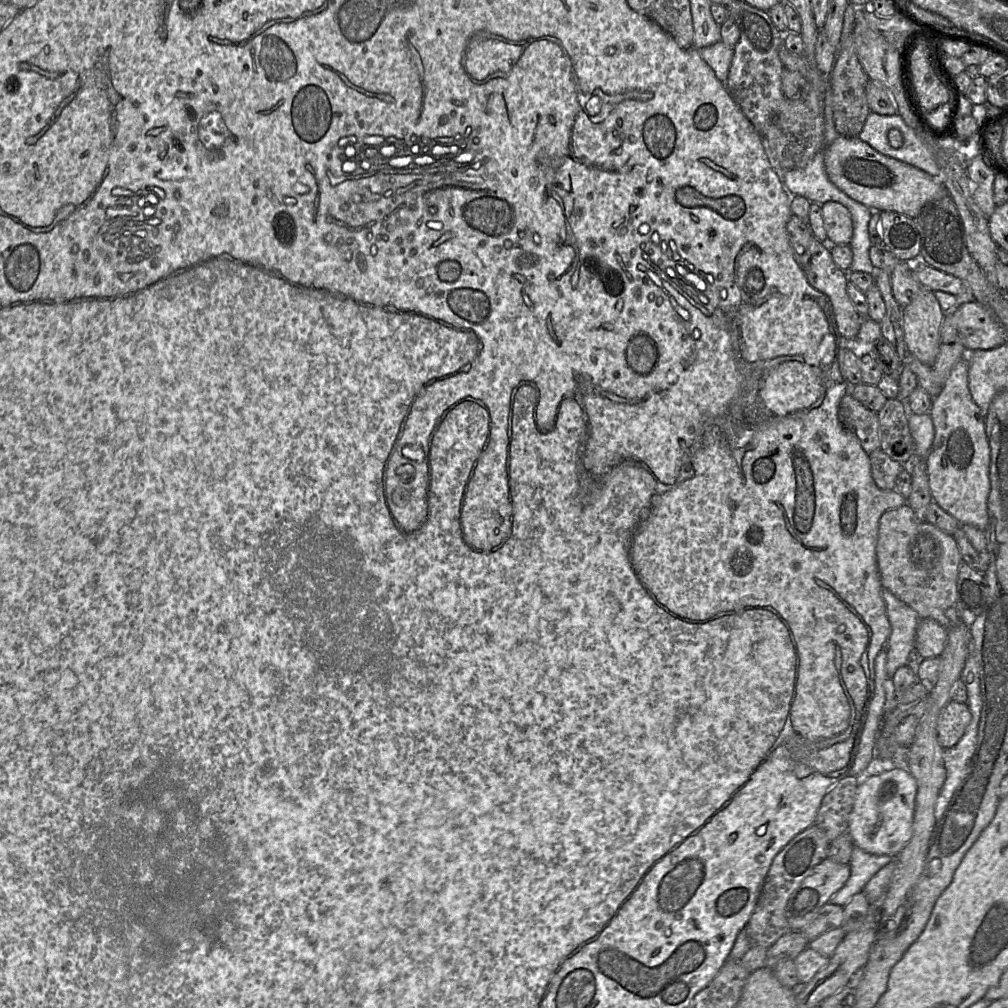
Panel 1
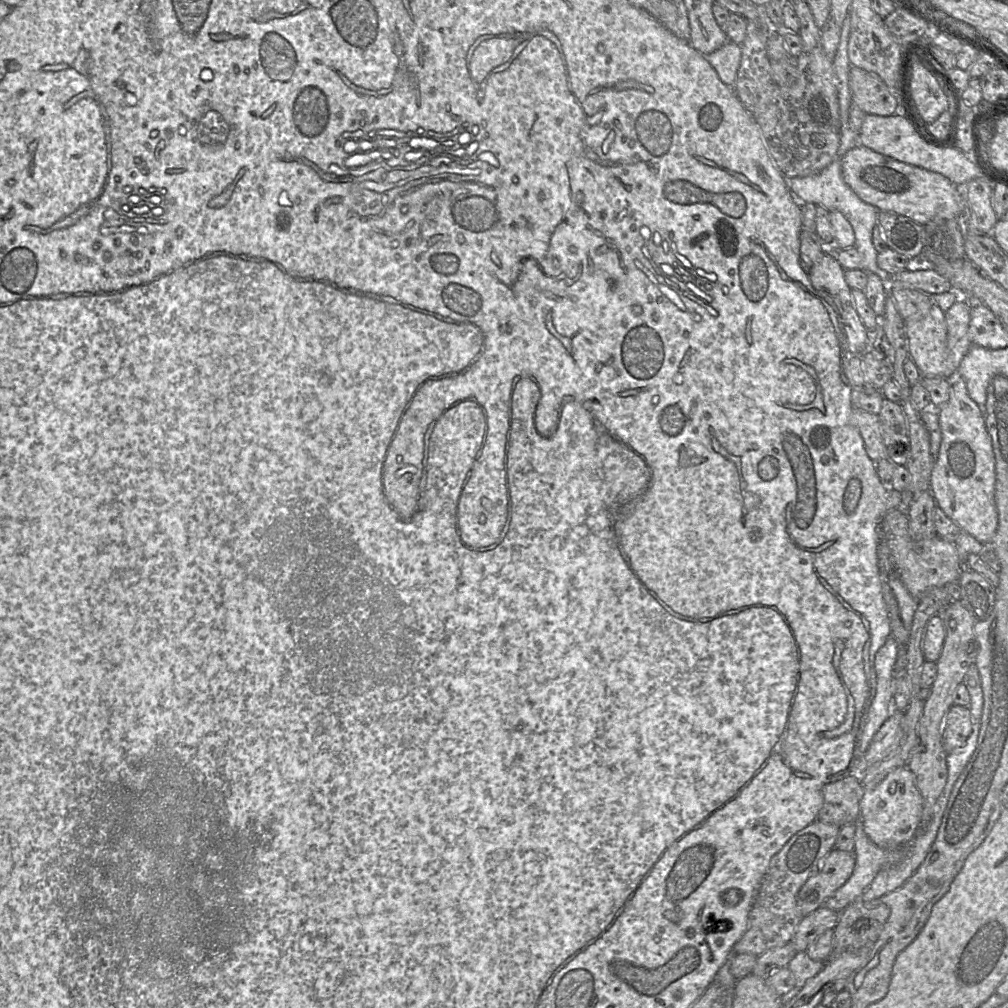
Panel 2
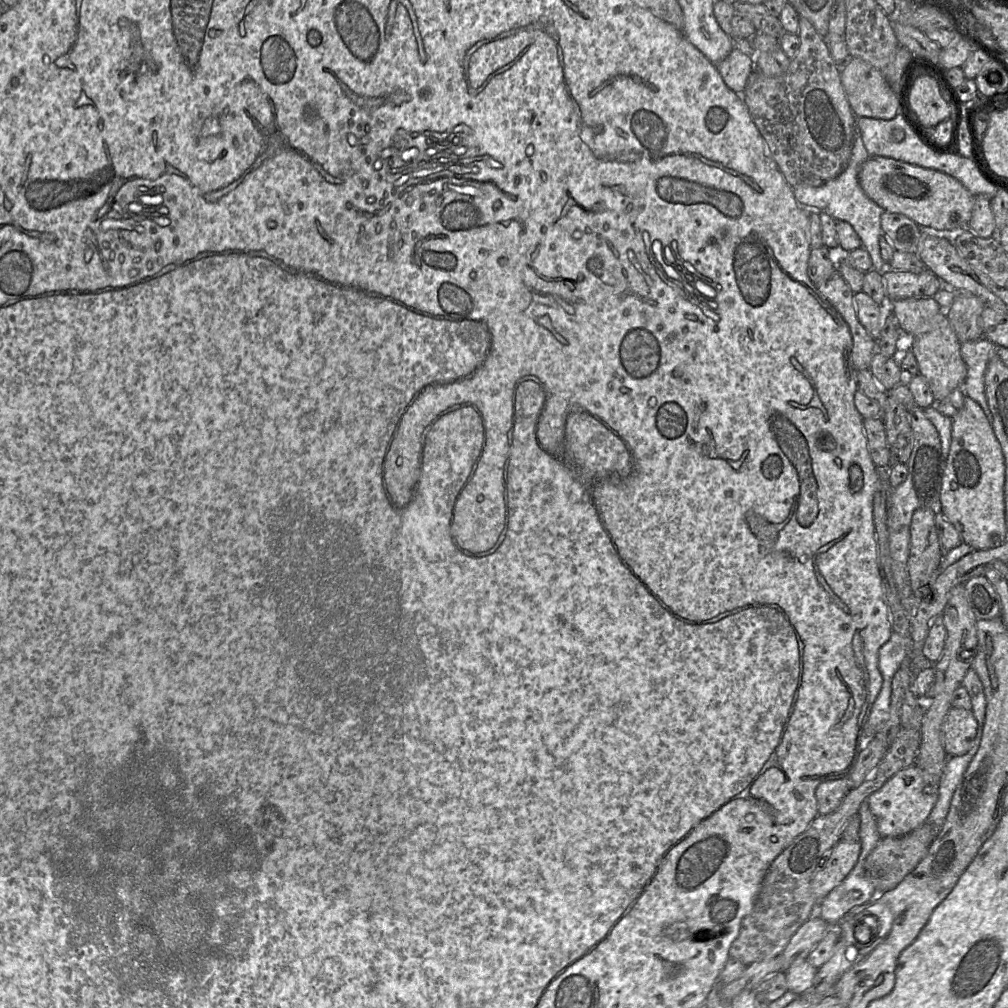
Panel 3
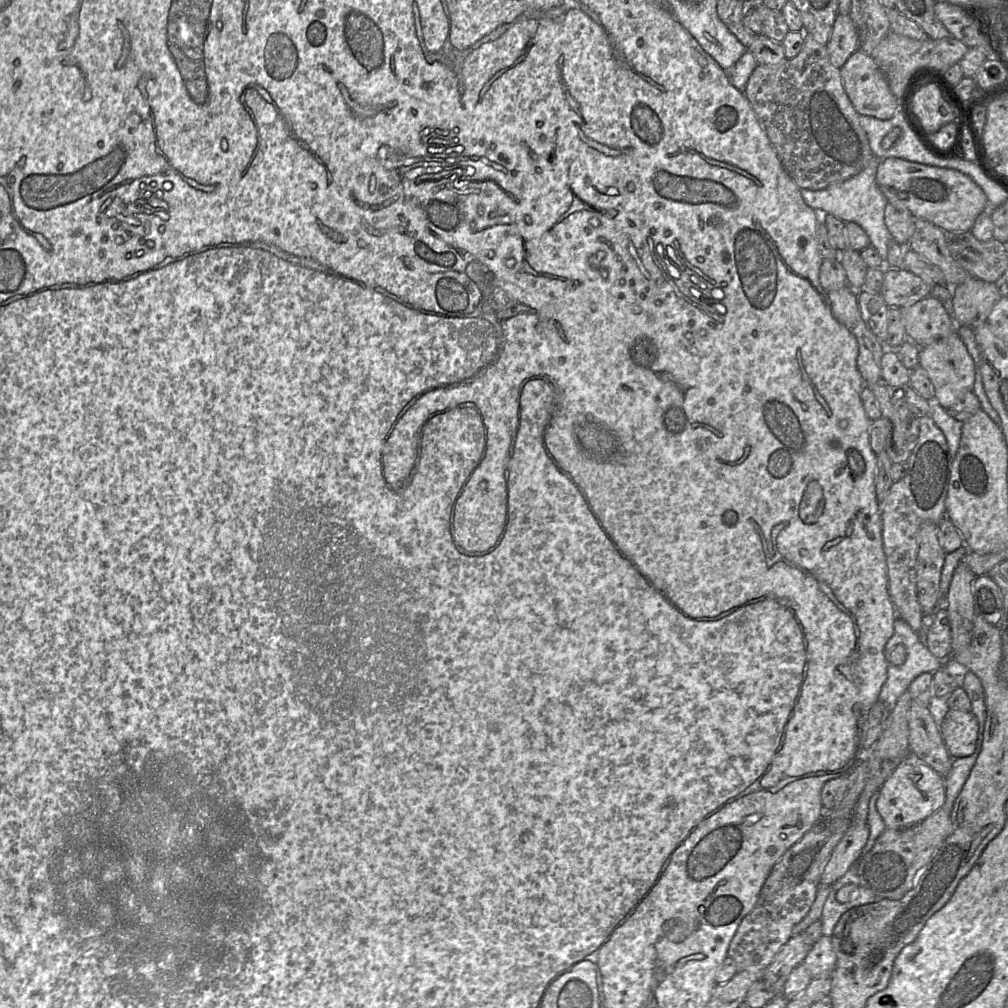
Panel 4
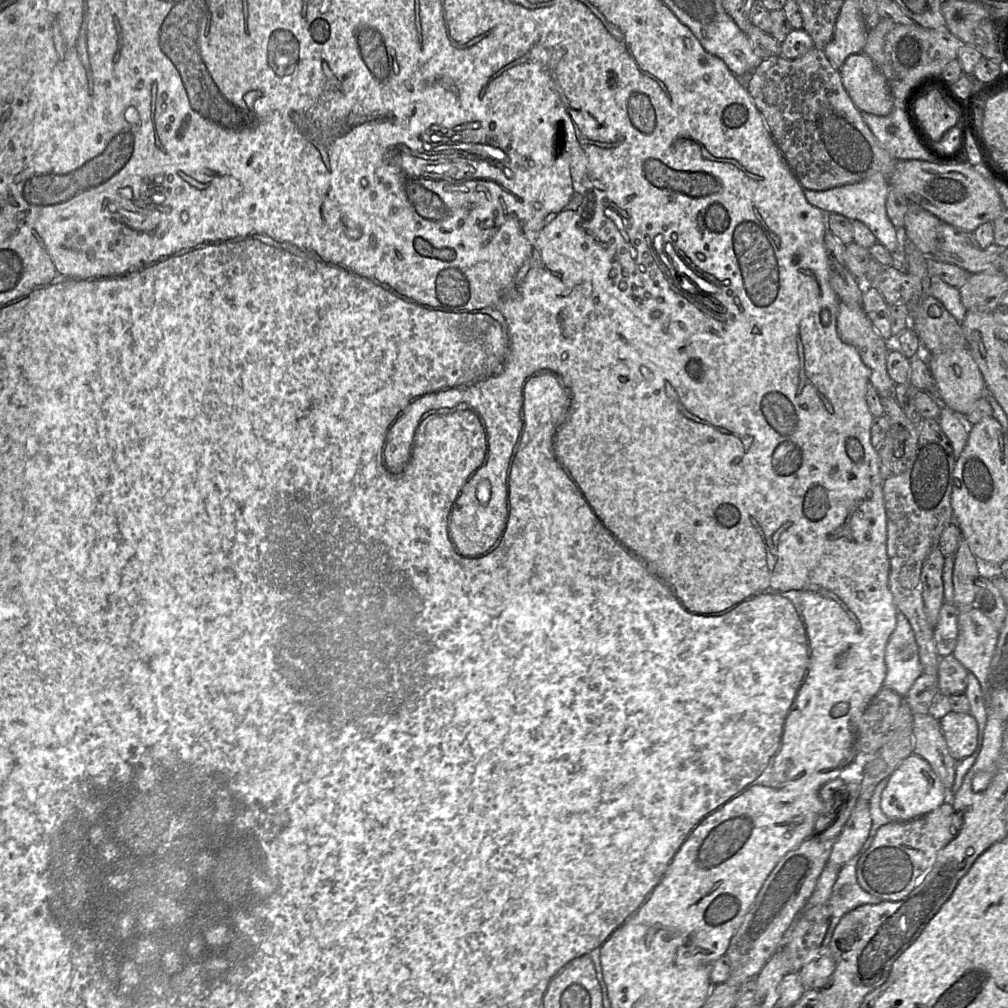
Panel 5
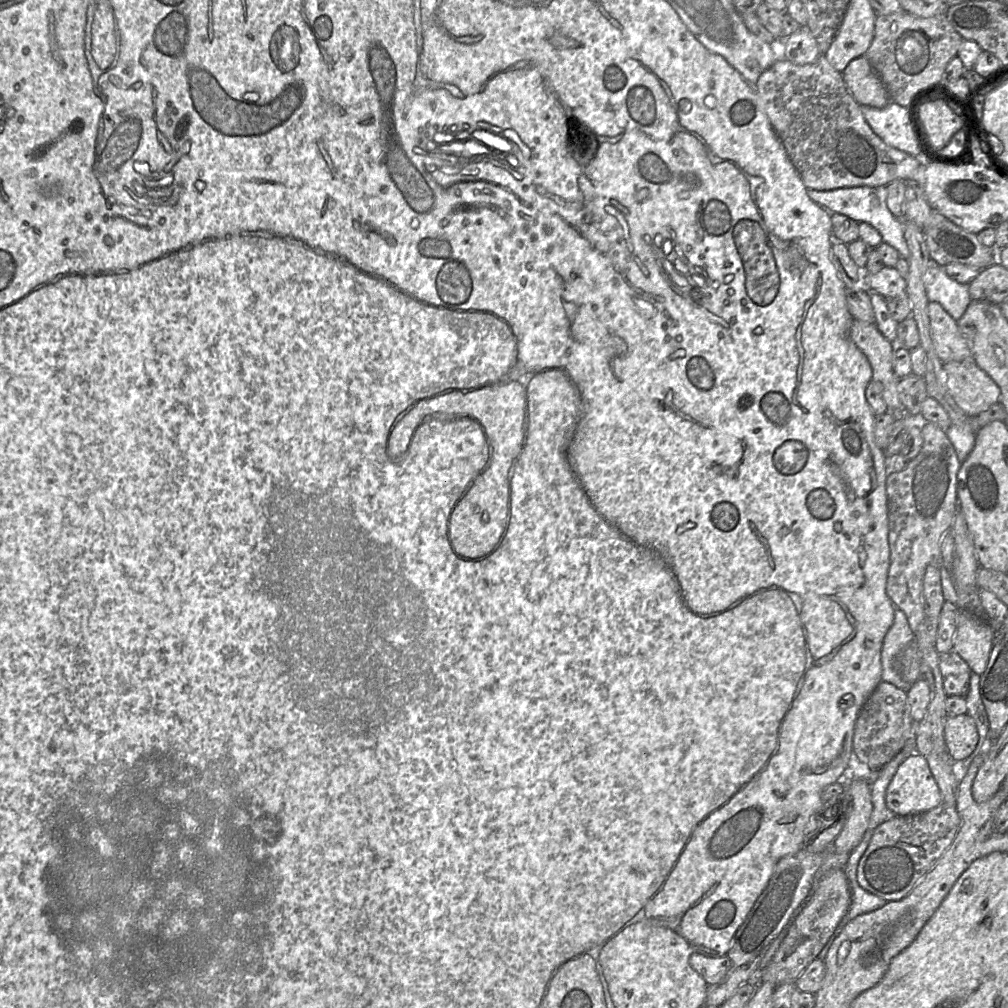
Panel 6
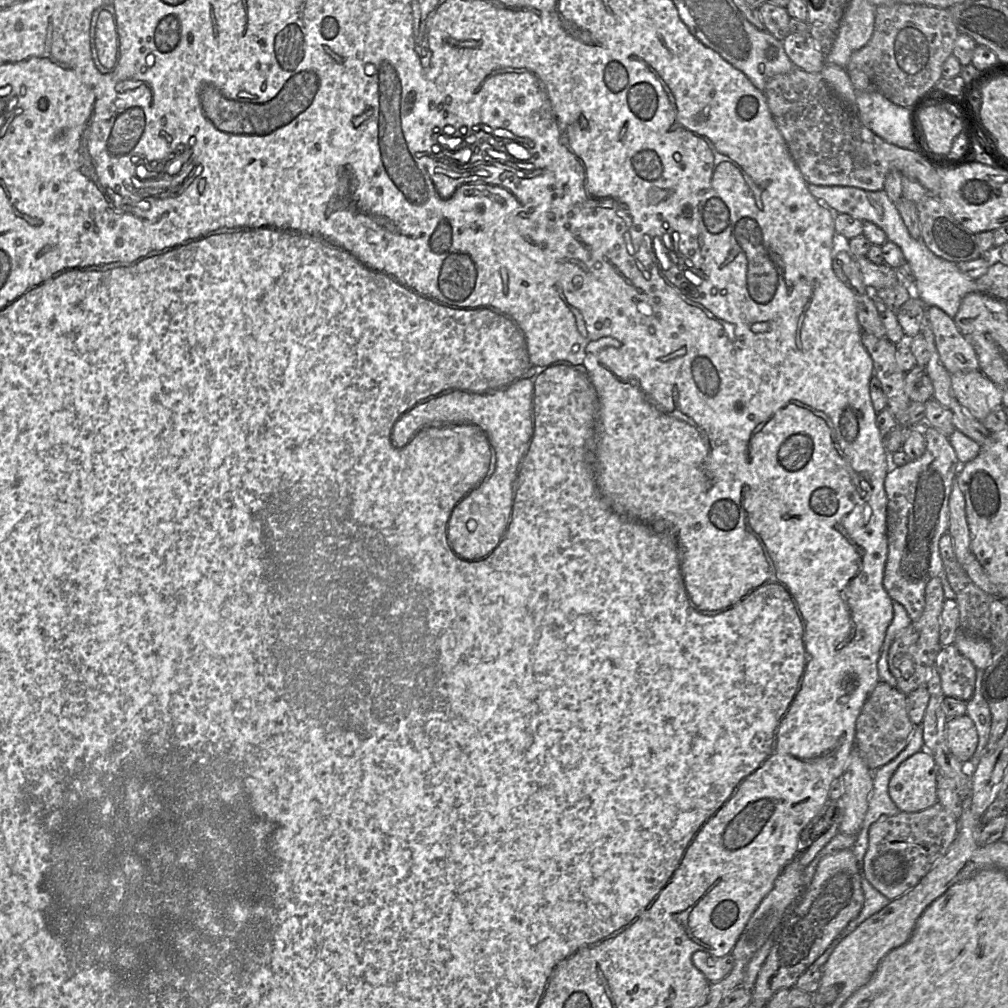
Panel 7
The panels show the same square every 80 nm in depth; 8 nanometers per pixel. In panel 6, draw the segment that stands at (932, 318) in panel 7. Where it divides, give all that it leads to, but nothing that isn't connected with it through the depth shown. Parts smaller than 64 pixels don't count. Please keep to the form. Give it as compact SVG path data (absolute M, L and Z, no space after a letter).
M928 302L927 313L930 334L938 358L943 362L972 361L967 339L960 332L956 321L938 302Z

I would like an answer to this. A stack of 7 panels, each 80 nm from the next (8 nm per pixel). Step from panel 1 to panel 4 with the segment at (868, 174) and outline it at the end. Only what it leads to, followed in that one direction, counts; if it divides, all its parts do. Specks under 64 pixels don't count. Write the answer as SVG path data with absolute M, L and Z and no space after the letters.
M887 158L878 165L876 183L889 203L909 210L915 218L929 221L945 232L971 231L977 217L988 210L988 200L982 188L969 176L954 169Z

